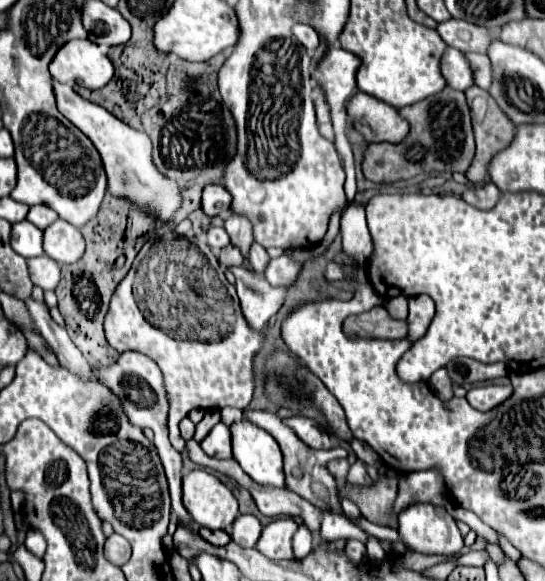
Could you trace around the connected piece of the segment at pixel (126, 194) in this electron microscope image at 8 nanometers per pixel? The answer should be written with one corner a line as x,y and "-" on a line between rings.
53,81
53,87
55,87
55,97
57,97
57,109
79,131
83,131
91,139
95,149
99,151
99,155
103,159
105,173
107,173
107,191
113,197
129,199
133,205
153,213
153,217
157,217
155,219
157,225
171,221
183,203
181,187
177,185
177,181
163,175
157,169
157,165
153,163
151,139
145,133
141,133
141,131
125,125
123,121
119,121
115,115
111,115
101,105
95,105
95,103
83,99
81,95
77,95
71,85
63,85
63,83

